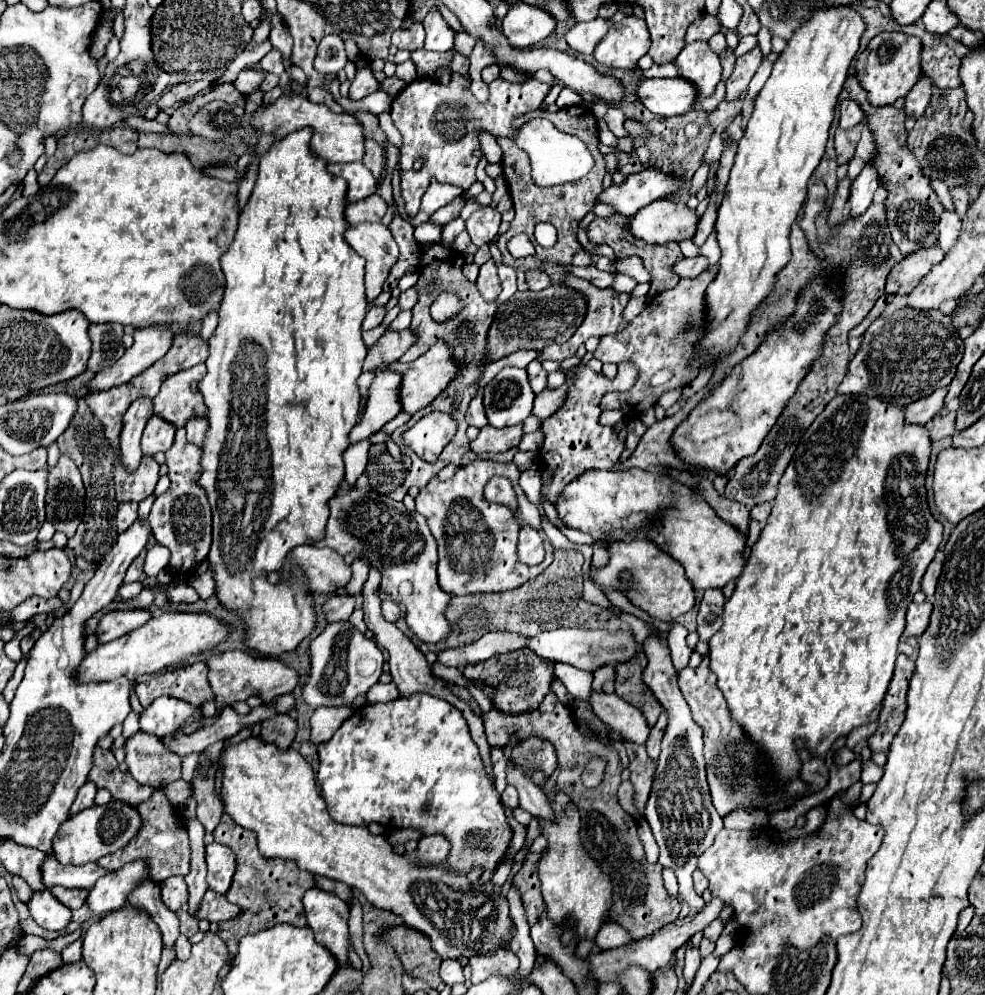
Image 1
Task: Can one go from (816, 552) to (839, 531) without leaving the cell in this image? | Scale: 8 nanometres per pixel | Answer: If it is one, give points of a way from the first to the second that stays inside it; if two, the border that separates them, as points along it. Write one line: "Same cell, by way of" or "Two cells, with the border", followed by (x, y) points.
Same cell, by way of (832, 526)

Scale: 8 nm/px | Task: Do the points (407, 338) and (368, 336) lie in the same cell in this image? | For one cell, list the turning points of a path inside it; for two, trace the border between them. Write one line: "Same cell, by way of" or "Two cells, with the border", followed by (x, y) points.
Two cells, with the border (367, 348), (372, 347), (388, 331)

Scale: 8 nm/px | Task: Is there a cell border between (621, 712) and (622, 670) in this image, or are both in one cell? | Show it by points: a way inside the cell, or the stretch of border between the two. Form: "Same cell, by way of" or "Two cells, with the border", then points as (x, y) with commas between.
Two cells, with the border (615, 692), (625, 702), (631, 703), (634, 707), (637, 707), (637, 710), (642, 711), (651, 728)

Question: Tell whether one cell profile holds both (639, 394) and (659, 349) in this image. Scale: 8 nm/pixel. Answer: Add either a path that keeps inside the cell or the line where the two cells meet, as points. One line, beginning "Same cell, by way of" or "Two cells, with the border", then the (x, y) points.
Same cell, by way of (646, 382)

